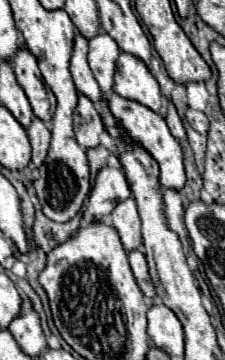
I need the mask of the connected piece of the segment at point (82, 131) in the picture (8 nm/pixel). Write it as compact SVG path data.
M79 95L77 113L73 113L73 127L77 135L77 143L83 149L93 149L99 145L99 135L105 131L105 125L95 109L95 105Z

